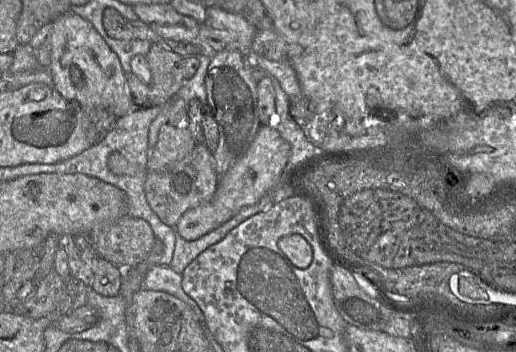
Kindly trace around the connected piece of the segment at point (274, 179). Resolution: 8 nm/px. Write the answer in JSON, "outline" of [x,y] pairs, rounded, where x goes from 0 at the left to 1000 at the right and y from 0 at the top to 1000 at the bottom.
{"outline":[[[508,355],[471,446],[424,506],[413,560],[349,619],[337,642],[343,668],[362,685],[380,682],[440,631],[471,588],[494,580],[548,517],[556,523],[572,483],[570,474],[552,491],[560,440],[562,409],[537,366]]]}

